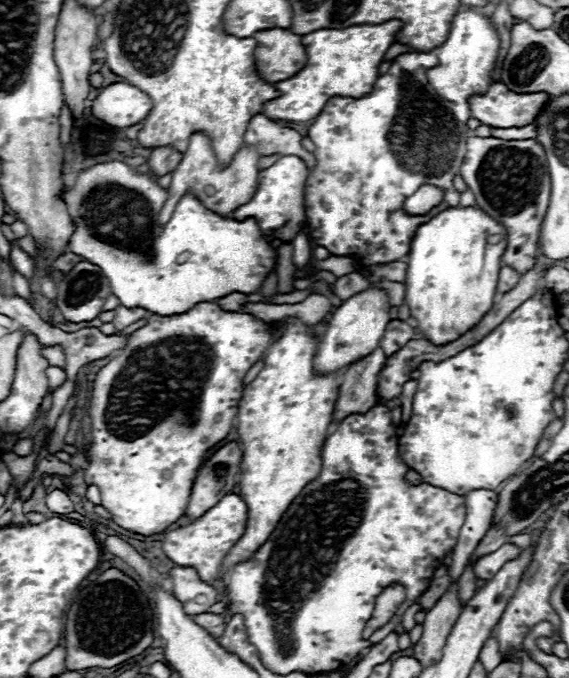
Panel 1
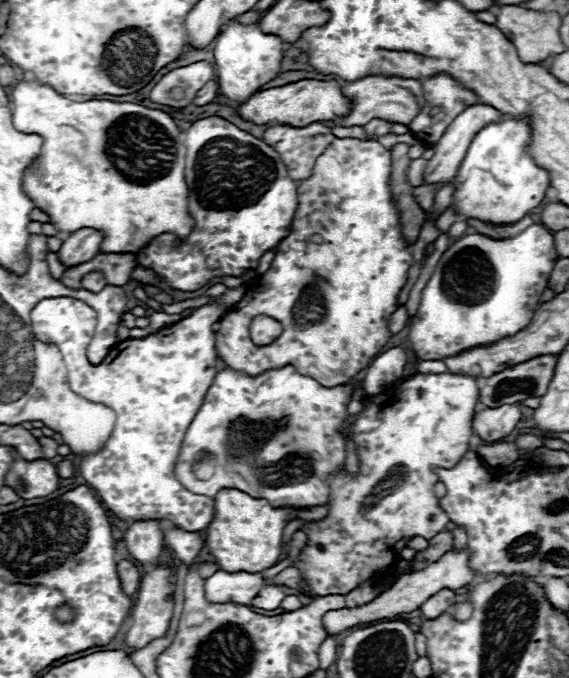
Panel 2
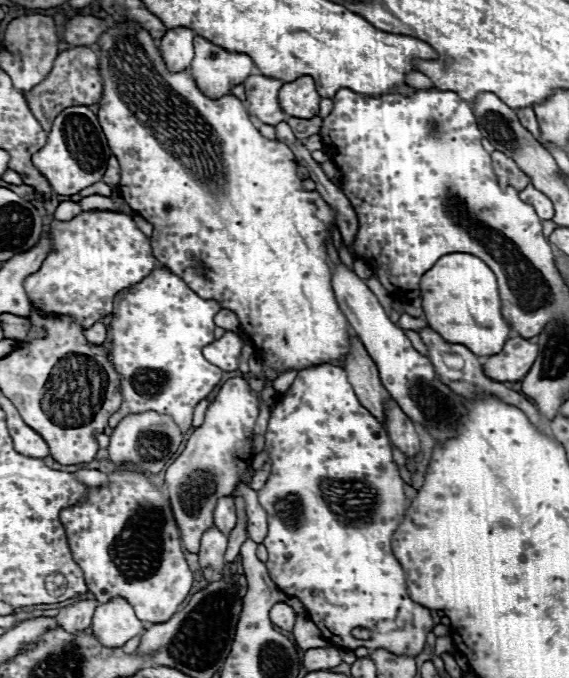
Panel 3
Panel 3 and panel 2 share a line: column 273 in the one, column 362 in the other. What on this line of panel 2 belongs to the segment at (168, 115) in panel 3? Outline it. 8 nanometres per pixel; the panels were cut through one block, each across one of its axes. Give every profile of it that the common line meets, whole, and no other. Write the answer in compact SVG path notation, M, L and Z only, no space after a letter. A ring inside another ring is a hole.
M334 138L332 144L318 156L314 168L312 168L312 176L302 180L298 184L298 210L292 218L292 230L290 234L278 244L278 252L272 260L272 266L268 268L266 274L262 274L258 278L258 282L254 286L250 286L244 294L244 298L234 306L234 310L230 314L226 314L224 318L220 318L220 330L216 332L216 350L218 356L224 358L226 366L236 368L236 370L244 370L248 374L260 374L262 370L268 368L280 368L286 364L292 364L300 374L304 376L312 376L316 382L324 384L324 386L336 386L336 384L346 384L350 378L354 378L360 370L364 370L372 358L382 350L382 346L390 340L390 332L388 332L388 320L392 316L394 310L398 310L398 294L404 288L406 280L408 280L408 270L412 266L412 254L408 252L408 242L402 236L402 226L400 226L400 212L396 208L396 202L392 198L390 192L390 174L392 174L392 156L390 150L386 150L382 144L374 142L374 140L358 140L358 138ZM256 316L270 316L274 320L278 320L284 330L282 336L278 340L274 340L268 346L256 346L250 340L250 322Z

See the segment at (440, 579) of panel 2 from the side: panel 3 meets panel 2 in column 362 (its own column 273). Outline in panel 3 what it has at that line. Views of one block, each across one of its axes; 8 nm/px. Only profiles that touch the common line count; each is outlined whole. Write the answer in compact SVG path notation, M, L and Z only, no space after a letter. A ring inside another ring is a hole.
M278 602L278 604L274 604L272 610L270 610L270 620L272 620L276 626L284 628L284 630L292 630L294 620L296 620L296 612L294 612L288 604Z

